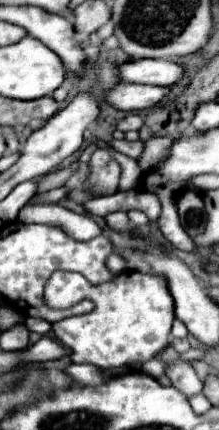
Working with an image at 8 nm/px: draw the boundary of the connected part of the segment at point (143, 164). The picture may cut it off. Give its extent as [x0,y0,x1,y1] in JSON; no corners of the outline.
[138,136,174,172]

